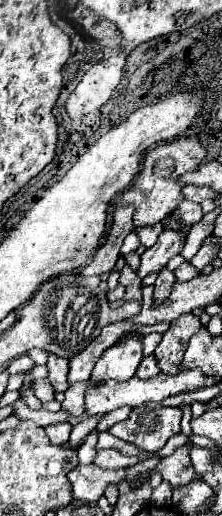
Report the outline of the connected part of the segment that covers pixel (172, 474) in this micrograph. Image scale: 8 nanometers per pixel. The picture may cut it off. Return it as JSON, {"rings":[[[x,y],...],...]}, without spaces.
{"rings":[[[188,445],[178,447],[178,449],[176,449],[172,455],[168,455],[168,457],[162,457],[160,463],[158,463],[152,471],[148,471],[146,475],[140,475],[140,477],[136,479],[136,485],[138,485],[142,479],[152,477],[154,473],[160,473],[162,479],[172,485],[172,489],[184,487],[184,485],[200,479],[200,475],[198,475],[198,473],[194,471],[194,467],[192,467],[190,447],[188,447]]]}

